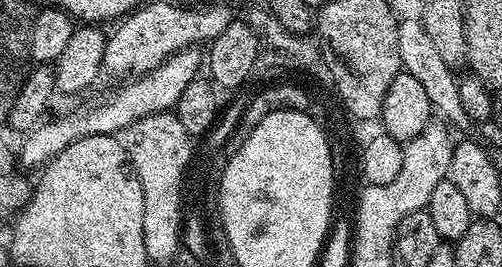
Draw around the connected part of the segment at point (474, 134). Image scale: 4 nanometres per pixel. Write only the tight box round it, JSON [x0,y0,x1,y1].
[397,19,485,145]

